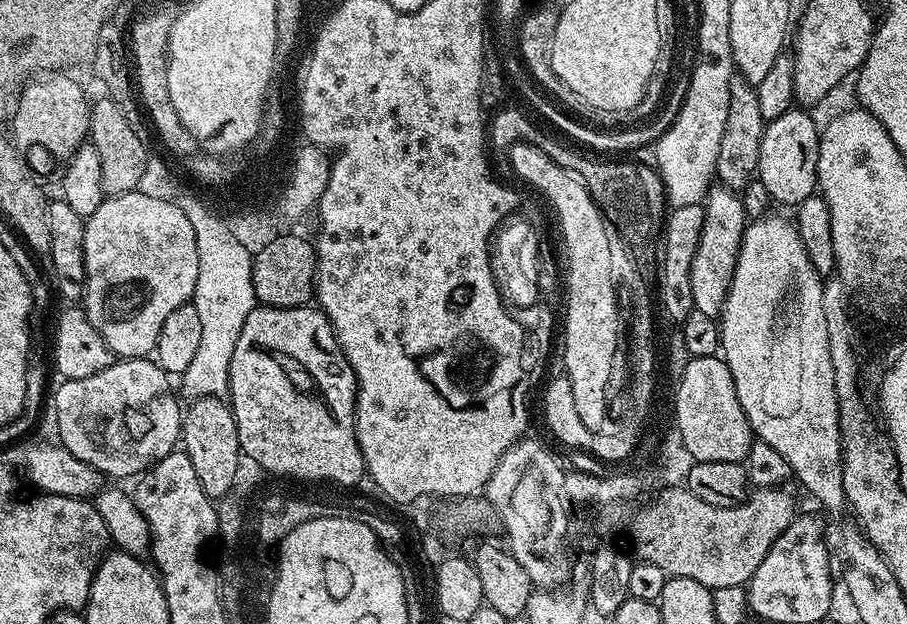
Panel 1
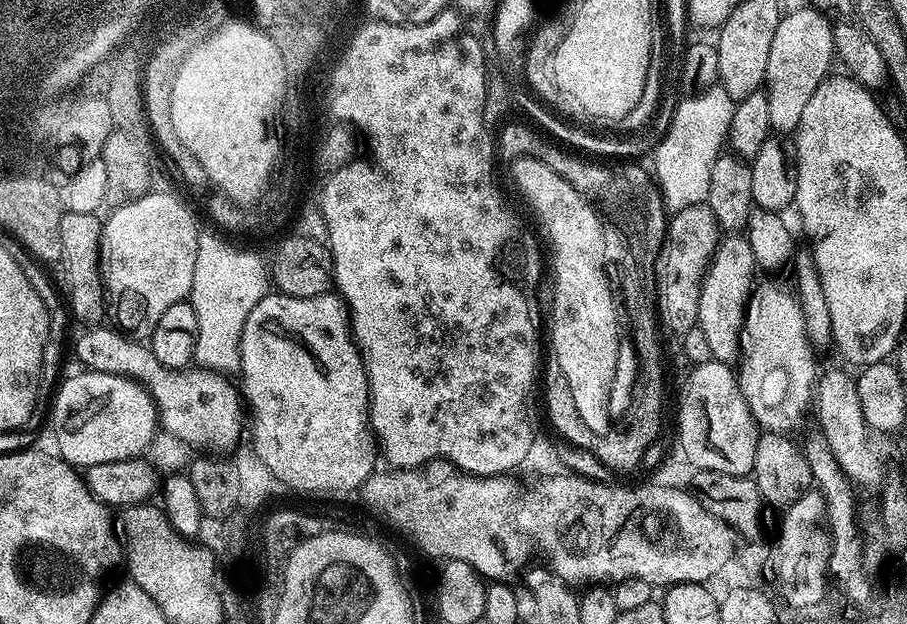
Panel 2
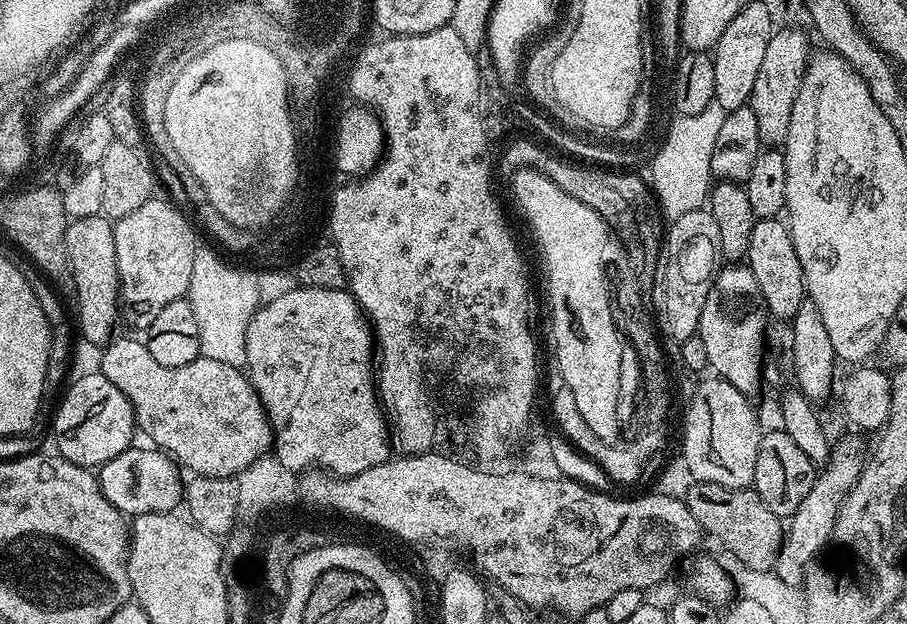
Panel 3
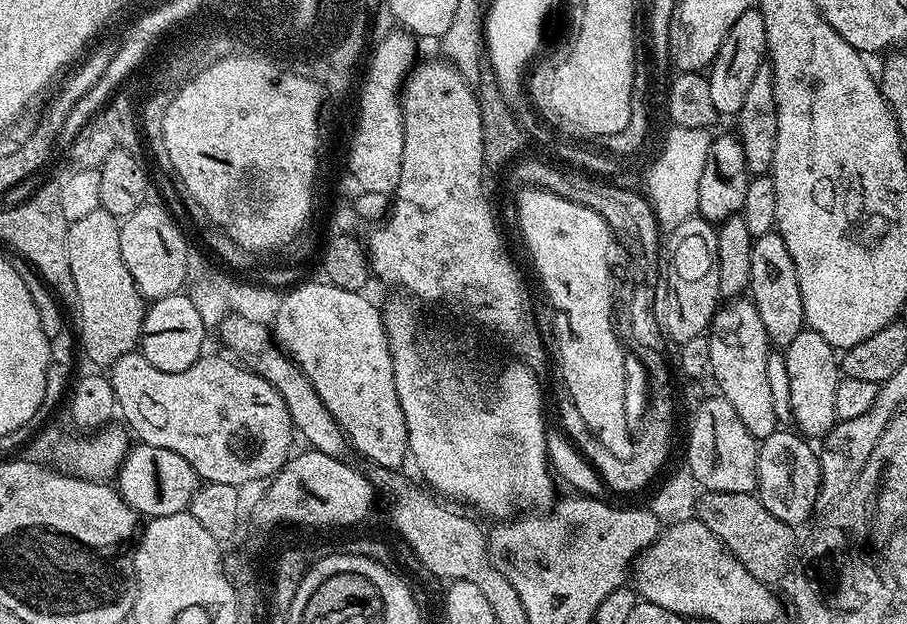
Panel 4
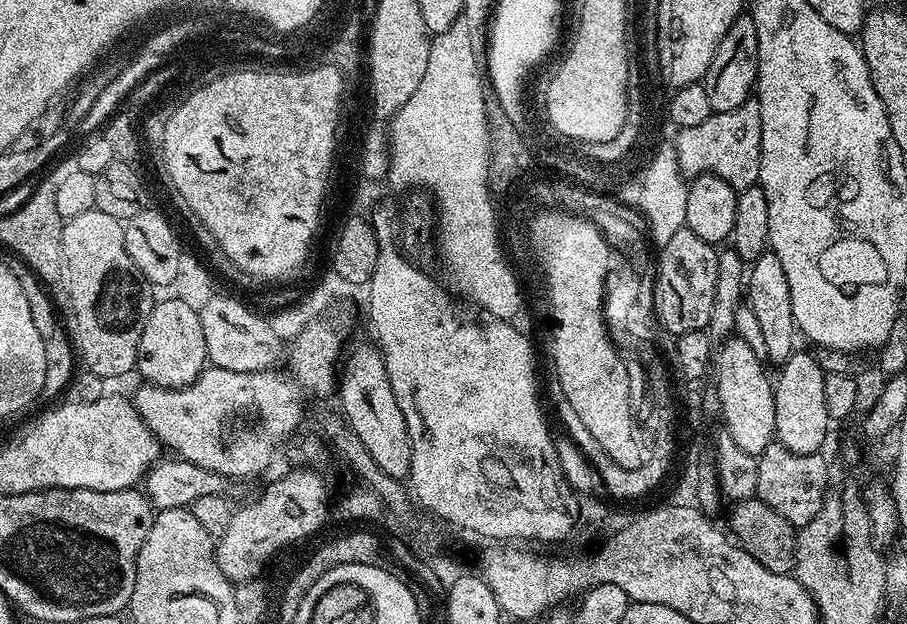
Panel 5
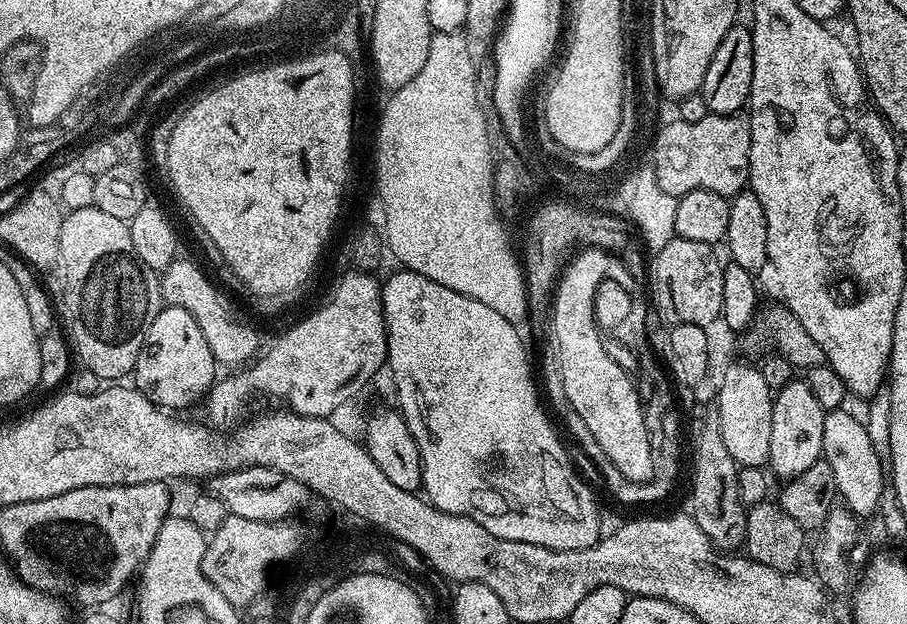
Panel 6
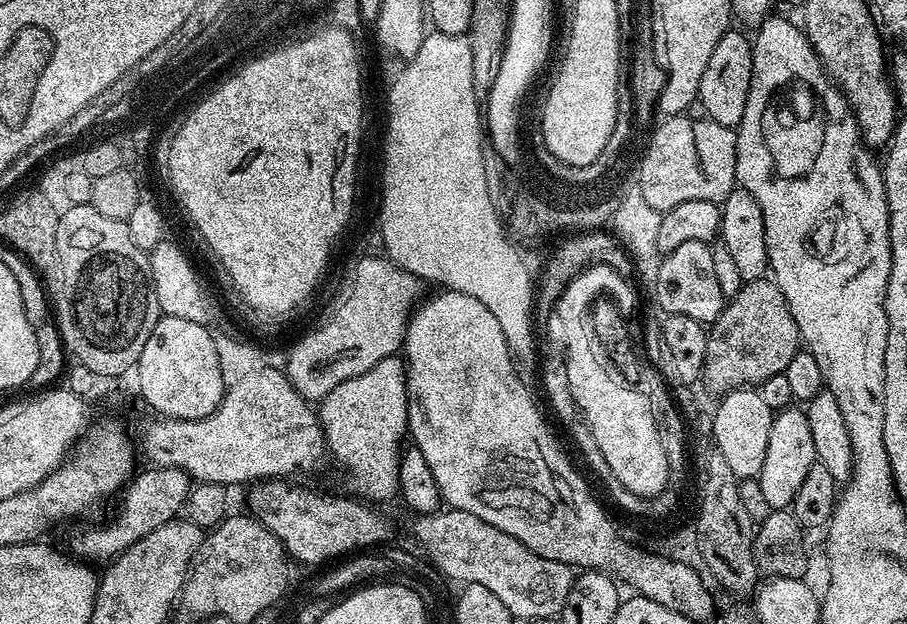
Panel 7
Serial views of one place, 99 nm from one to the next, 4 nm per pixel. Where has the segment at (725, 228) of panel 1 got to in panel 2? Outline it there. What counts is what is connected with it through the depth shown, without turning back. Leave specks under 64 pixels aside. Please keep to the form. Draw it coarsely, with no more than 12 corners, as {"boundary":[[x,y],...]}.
{"boundary":[[725,235],[712,255],[696,322],[714,360],[739,357],[754,287],[754,250]]}

